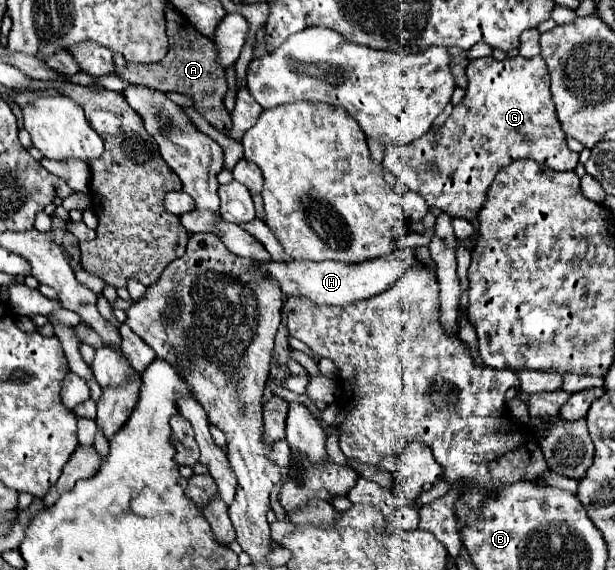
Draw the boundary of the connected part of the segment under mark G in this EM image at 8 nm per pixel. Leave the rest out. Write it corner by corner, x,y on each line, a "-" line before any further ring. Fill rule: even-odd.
492,56
472,60
468,63
468,88
464,100
454,106
454,112
446,124
438,130
428,130
416,142
408,146
386,146
382,166
390,170
398,182
404,182
412,192
420,194
428,206
436,206
448,216
462,216
472,220
488,194
494,176
514,160
530,158
552,170
574,170
578,164
578,154
566,146
566,134
558,122
554,102
550,96
550,74
540,56
536,58
506,58
502,62

